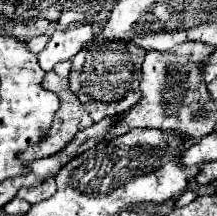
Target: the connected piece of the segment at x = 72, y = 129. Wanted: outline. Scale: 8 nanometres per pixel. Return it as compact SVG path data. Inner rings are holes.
M48 71L42 85L58 95L60 107L58 107L58 113L54 115L50 129L46 131L46 137L38 145L32 145L30 149L18 153L18 159L26 161L26 163L40 159L40 157L50 157L50 155L62 151L78 131L82 131L94 123L90 119L90 115L80 107L78 97L74 97L74 93L68 89L66 79L58 77L54 71Z

